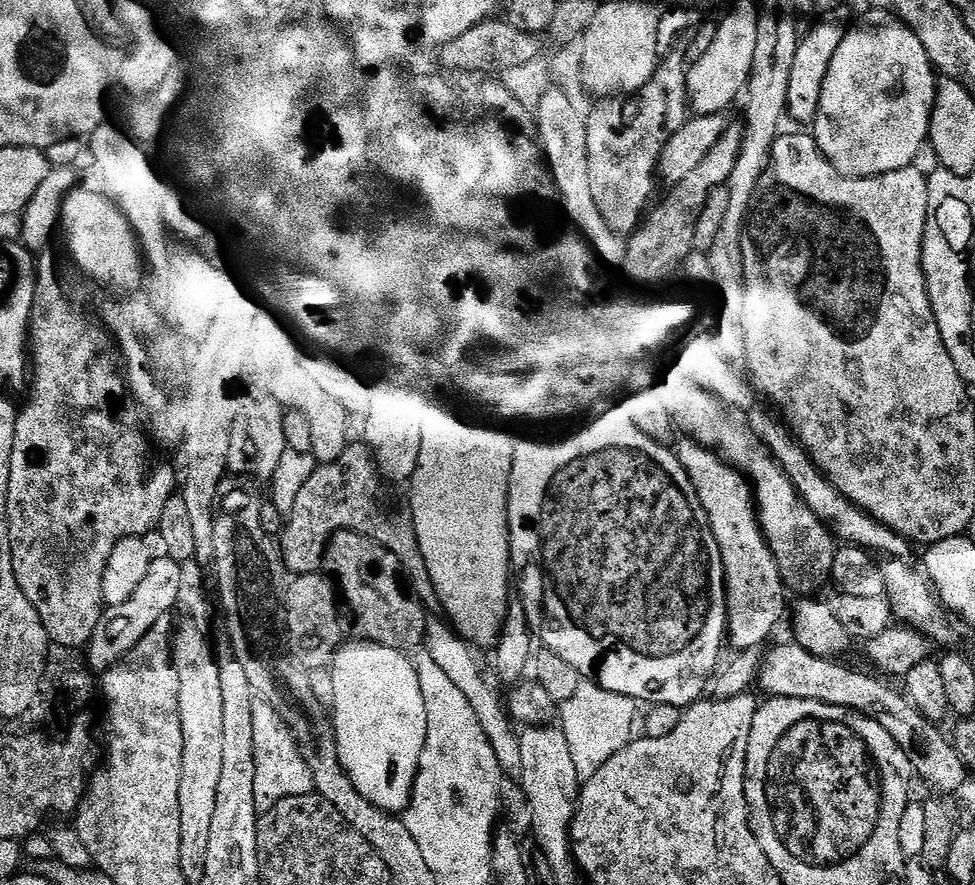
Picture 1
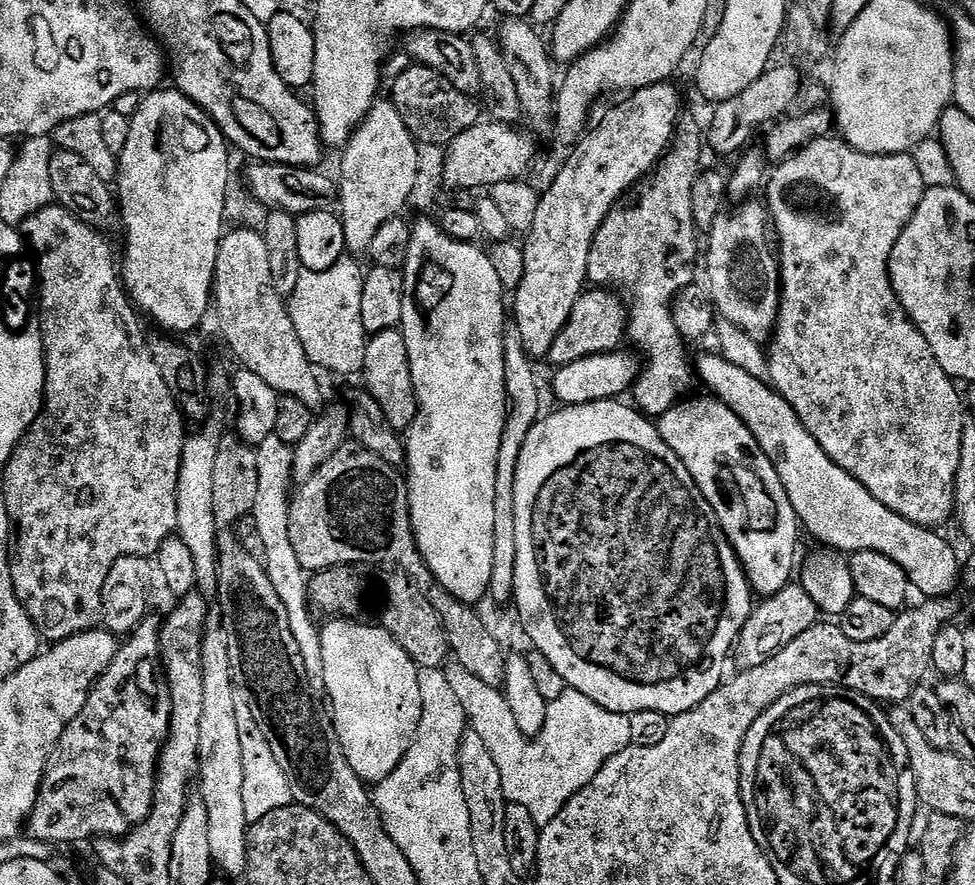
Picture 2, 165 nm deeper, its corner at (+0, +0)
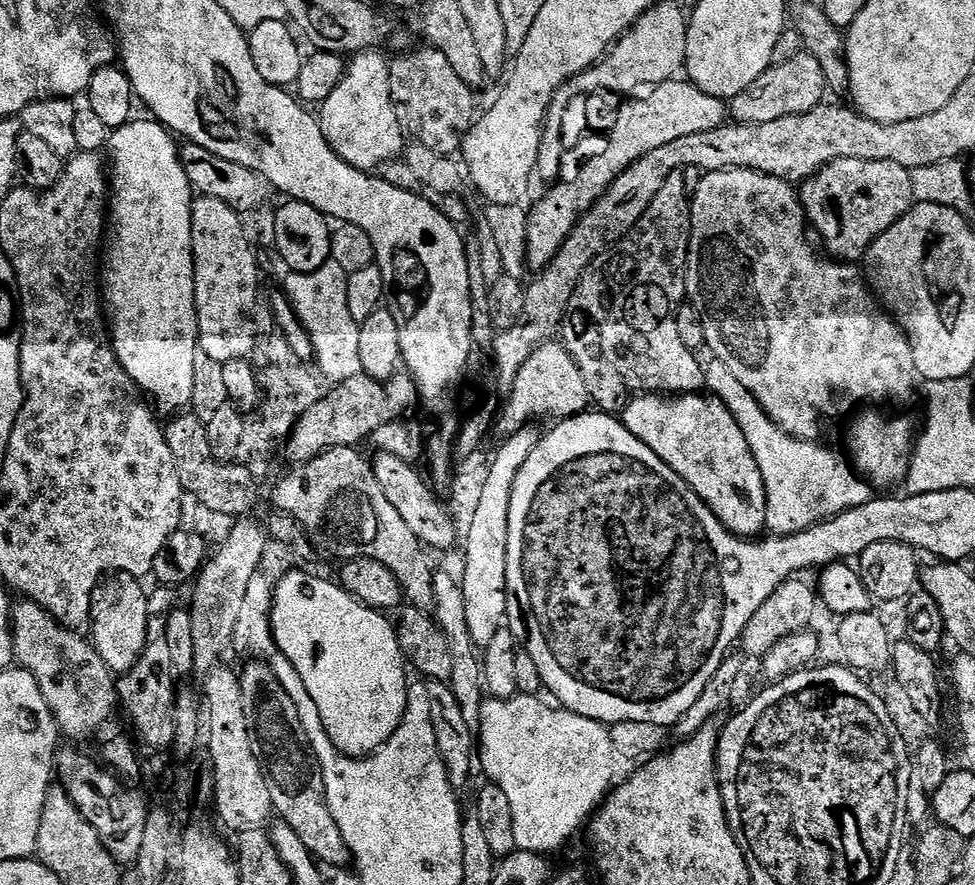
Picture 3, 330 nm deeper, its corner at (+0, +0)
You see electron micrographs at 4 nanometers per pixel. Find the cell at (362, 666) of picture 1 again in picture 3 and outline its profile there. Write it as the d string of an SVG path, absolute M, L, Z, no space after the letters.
M308 570L288 572L280 580L275 581L274 584L272 594L272 631L276 637L279 655L283 659L288 660L294 666L294 670L298 670L302 682L306 682L306 690L310 694L310 698L314 698L314 706L318 706L318 718L322 718L322 726L326 730L330 742L334 742L334 746L343 756L363 758L372 755L373 752L377 752L392 737L394 730L398 730L408 705L410 677L404 673L404 668L406 669L404 651L401 650L400 640L396 637L396 624L393 621L388 621L387 618L389 617L383 611L368 608L358 597L352 596L345 588L341 587L335 579L322 581L319 578L312 577Z

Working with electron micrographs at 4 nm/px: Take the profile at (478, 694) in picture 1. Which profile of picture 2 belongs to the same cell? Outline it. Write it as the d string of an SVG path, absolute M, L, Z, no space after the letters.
M459 666L447 669L446 675L450 682L450 690L458 694L458 702L462 702L462 710L468 715L470 728L485 742L491 758L494 758L494 766L498 766L500 788L504 791L505 801L509 805L517 804L518 807L525 808L536 826L549 824L560 813L562 806L566 806L566 802L570 802L570 798L574 798L574 794L578 794L578 790L586 787L594 778L594 774L602 770L607 760L614 758L614 754L632 744L630 715L606 710L598 706L598 702L586 698L586 694L573 688L565 687L557 701L548 702L546 720L540 727L539 734L529 738L518 730L514 714L510 714L508 703L504 701L504 693L499 687L474 678L474 674Z

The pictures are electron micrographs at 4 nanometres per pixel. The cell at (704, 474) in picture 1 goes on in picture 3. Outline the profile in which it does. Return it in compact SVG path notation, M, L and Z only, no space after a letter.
M637 394L623 405L622 419L636 437L646 442L646 446L650 446L650 450L654 450L654 454L670 466L670 470L674 470L700 495L700 501L723 522L729 532L741 538L756 538L767 529L766 486L756 453L750 450L746 434L742 434L734 414L721 400L708 394Z

